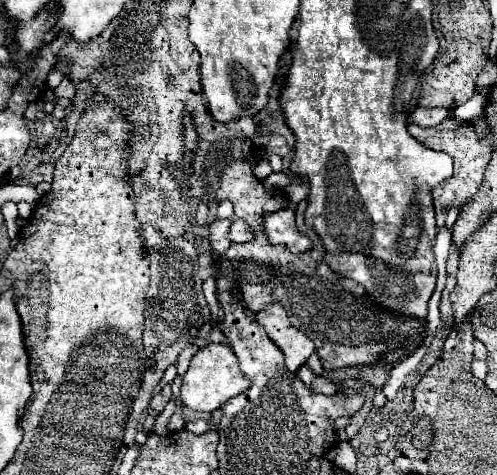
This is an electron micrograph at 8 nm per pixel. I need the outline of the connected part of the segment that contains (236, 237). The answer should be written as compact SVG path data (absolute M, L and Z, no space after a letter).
M235 219L233 225L231 225L231 233L229 233L229 237L231 237L233 243L247 243L247 241L253 239L253 231L251 231L251 227L249 227L245 221Z

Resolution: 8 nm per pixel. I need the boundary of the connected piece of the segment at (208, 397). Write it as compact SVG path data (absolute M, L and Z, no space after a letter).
M211 343L207 347L199 349L195 353L195 357L191 359L191 365L189 365L187 373L183 375L181 399L183 399L183 405L193 409L193 411L211 413L211 411L219 409L231 397L241 395L243 391L247 391L249 385L251 385L251 381L241 373L237 357L231 351L231 347L227 343Z

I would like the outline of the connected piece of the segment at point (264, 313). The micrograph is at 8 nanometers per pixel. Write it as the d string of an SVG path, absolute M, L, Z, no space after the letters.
M269 303L267 309L261 309L255 317L265 327L267 335L285 353L285 363L289 371L297 371L299 365L303 365L315 351L313 341L303 331L291 325L281 303Z

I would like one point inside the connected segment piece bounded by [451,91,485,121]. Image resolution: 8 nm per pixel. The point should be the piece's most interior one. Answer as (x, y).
(473, 107)

